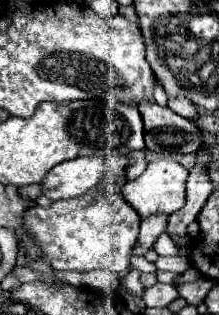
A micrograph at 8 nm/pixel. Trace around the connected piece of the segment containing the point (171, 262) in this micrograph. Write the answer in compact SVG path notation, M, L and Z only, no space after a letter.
M160 256L156 260L156 268L162 270L162 272L176 272L176 274L182 274L186 272L186 268L190 266L188 260L180 258L180 256Z

